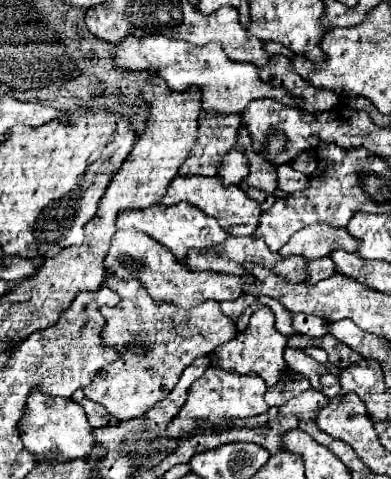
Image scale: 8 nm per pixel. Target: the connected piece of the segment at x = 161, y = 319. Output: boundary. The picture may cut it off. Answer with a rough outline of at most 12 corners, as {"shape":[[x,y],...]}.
{"shape":[[136,281],[100,309],[118,361],[82,391],[144,415],[196,357],[238,335],[220,303],[156,307]]}

